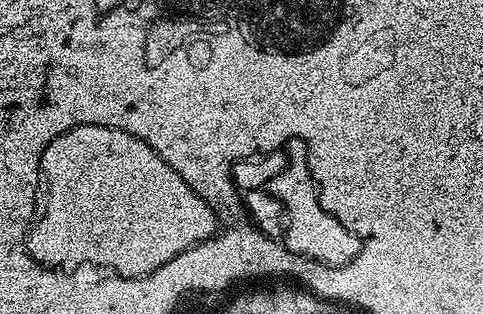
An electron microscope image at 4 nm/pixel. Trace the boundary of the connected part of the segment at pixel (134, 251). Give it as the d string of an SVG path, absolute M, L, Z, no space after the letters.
M79 125L72 127L64 143L61 155L69 159L69 163L53 163L53 155L49 153L43 157L45 199L49 199L43 206L49 215L57 215L53 259L87 257L98 267L107 265L115 269L115 273L123 273L124 278L134 278L150 272L150 268L167 265L178 252L199 245L218 230L217 212L209 208L209 203L203 201L175 169L156 159L153 151L141 146L141 142L133 141L125 133L115 133L112 127Z

